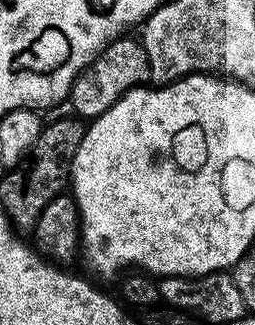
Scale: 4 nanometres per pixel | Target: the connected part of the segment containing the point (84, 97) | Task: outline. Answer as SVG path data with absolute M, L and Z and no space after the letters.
M121 37L100 50L92 66L85 67L77 79L72 82L70 104L81 120L91 121L106 113L124 94L135 87L145 86L151 80L150 61L146 49L139 38Z

